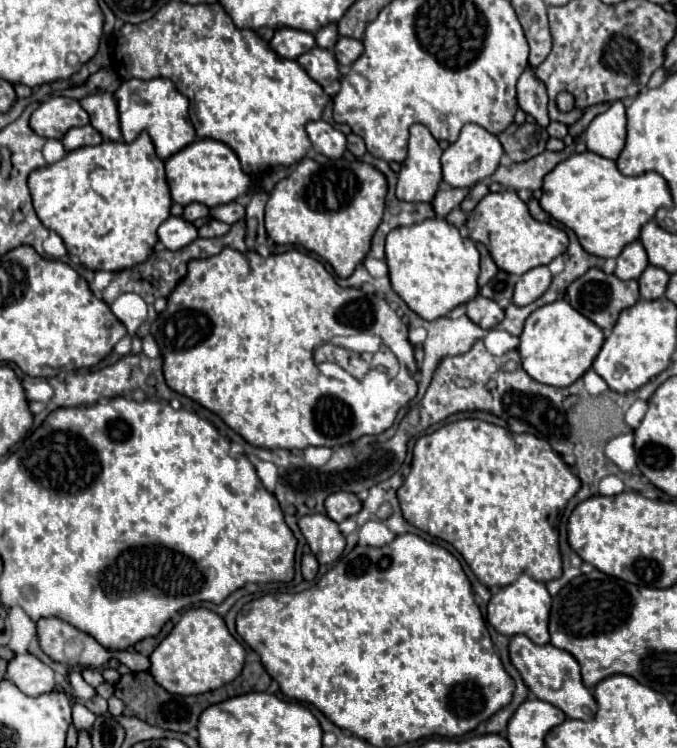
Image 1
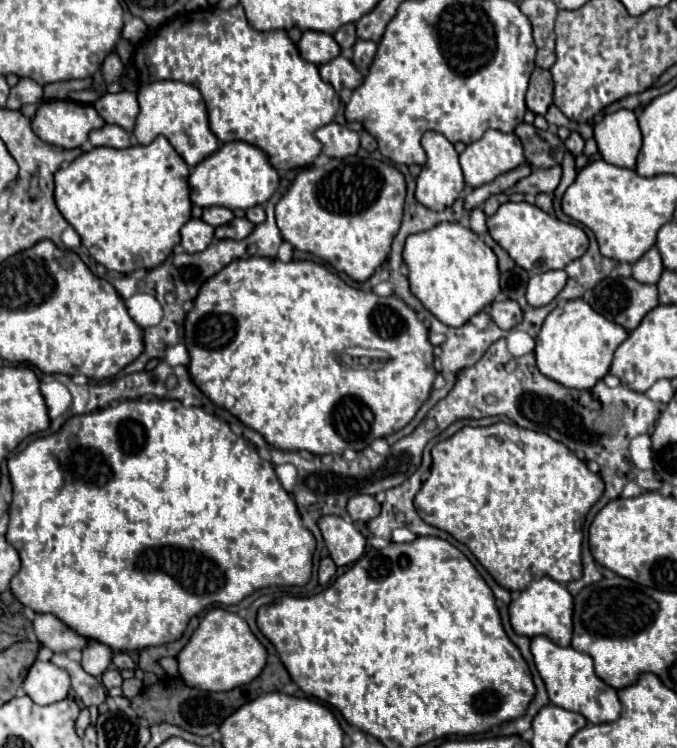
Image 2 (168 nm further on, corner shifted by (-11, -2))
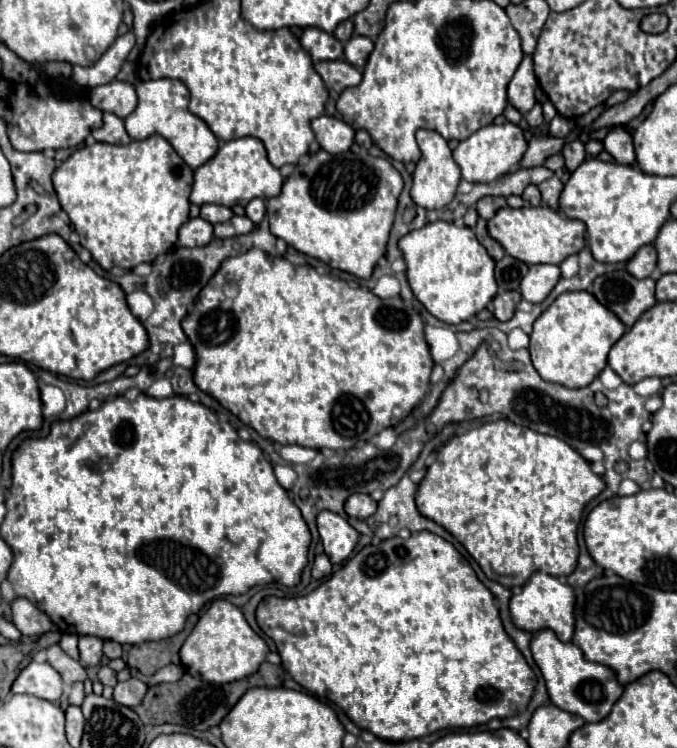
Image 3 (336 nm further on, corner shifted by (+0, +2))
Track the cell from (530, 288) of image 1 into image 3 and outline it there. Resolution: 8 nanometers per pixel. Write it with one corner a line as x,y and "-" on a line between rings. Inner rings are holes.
535,264
529,268
525,278
521,280
519,292
527,302
543,302
549,296
549,292
555,288
559,278
561,278
559,266

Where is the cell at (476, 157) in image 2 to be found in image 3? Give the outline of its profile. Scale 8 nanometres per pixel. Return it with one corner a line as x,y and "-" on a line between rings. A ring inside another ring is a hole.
505,122
505,124
489,124
479,128
477,132
473,132
467,140
459,142
459,146
453,150
453,158
455,162
461,166
463,178
467,182
493,182
501,176
505,176
507,172
515,170
523,158
527,150
527,138
523,134
523,130
517,124

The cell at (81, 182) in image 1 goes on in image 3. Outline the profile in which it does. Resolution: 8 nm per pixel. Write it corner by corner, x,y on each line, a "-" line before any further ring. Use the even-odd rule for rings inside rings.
161,136
127,146
95,142
75,150
53,172
53,186
91,256
105,270
131,270
175,246
179,228
189,220
193,168

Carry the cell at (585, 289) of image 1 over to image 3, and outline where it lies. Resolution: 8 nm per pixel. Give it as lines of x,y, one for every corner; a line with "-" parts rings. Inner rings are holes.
627,270
609,272
605,276
599,276
591,284
589,292
601,304
613,310
627,328
631,328
645,310
657,304
655,280
653,278
637,280

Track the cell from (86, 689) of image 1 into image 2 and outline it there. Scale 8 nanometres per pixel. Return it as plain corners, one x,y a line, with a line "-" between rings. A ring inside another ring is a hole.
90,640
88,648
82,650
82,662
80,664
88,674
100,678
102,672
110,666
110,660
112,660
112,650
108,646
96,642
96,640
94,642

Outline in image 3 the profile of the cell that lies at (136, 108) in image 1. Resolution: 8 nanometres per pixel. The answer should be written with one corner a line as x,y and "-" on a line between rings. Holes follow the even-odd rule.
161,78
161,80
139,82
135,88
137,88
139,104
125,118
125,128
127,128
127,132
129,132
129,136
133,140
145,140
145,138
149,138
153,134
159,134
175,148
175,152
193,170
199,168
201,164
205,164
207,160
211,160
217,154
219,140
215,138
211,128
199,116
195,116
195,114
191,114
187,110
187,106
189,106
189,90
185,88
185,84
181,84
179,80

